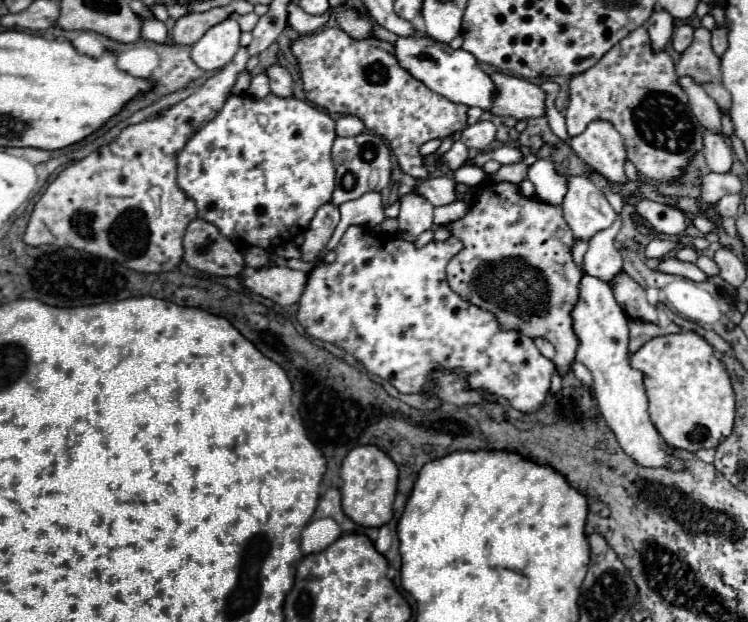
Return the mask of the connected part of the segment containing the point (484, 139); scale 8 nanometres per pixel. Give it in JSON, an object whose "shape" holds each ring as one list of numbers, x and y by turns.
{"shape":[[476,122,468,128,464,128,462,132,462,142,468,146,468,148,474,148,474,150,488,150,488,146,494,142,496,138,496,126,492,122]]}

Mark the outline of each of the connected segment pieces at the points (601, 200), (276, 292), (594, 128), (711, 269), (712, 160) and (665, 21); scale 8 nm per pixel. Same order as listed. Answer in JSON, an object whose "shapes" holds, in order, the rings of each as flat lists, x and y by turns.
{"shapes":[[[570,176,566,180,568,192,562,200,562,210,568,226,574,232,574,238,590,240,596,232,608,228,616,214,602,190,586,176]],[[268,266,260,270,250,270,244,276,248,290,274,300,280,306,292,306,300,300,300,294,308,282,308,274,292,270,288,266]],[[594,120,580,136,570,144,572,150,598,174,614,184,628,182,624,164,626,164,626,146,624,138,616,128,606,120]],[[704,254,698,258,696,266,698,266,706,276,714,276,714,274,718,274,718,266,716,266,716,262,714,262,712,258,704,256]],[[704,130,704,150,708,170,712,172,728,172,732,166,732,148,726,144,720,132]],[[656,8,646,22,646,30,650,34,654,52,664,50,664,46,668,44,672,32,674,32,674,18,668,16,668,12,664,12,662,8]]]}

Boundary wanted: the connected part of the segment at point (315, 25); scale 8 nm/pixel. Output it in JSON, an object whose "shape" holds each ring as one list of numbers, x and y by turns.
{"shape":[[293,1,288,5,288,22,300,36,306,36,310,32,324,28,330,18,332,18,332,10,328,10,326,14,320,14,320,16,312,16,312,14,306,14]]}

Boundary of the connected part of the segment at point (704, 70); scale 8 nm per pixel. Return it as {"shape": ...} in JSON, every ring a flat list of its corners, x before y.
{"shape":[[696,28,694,42,682,52,680,64,678,64,678,76,692,76,710,98,716,100,716,104,728,112,730,108,730,92,722,84,720,74,720,58,712,52,710,46,710,30]]}

